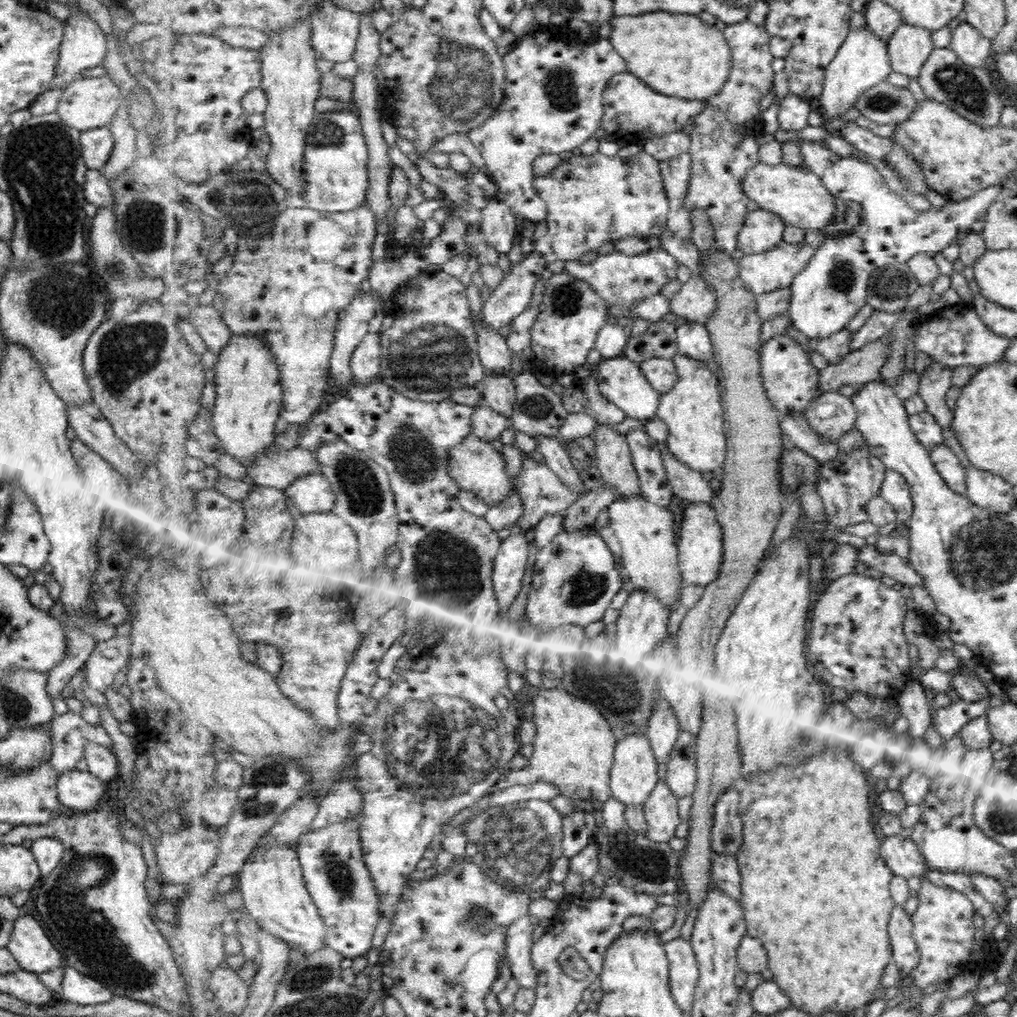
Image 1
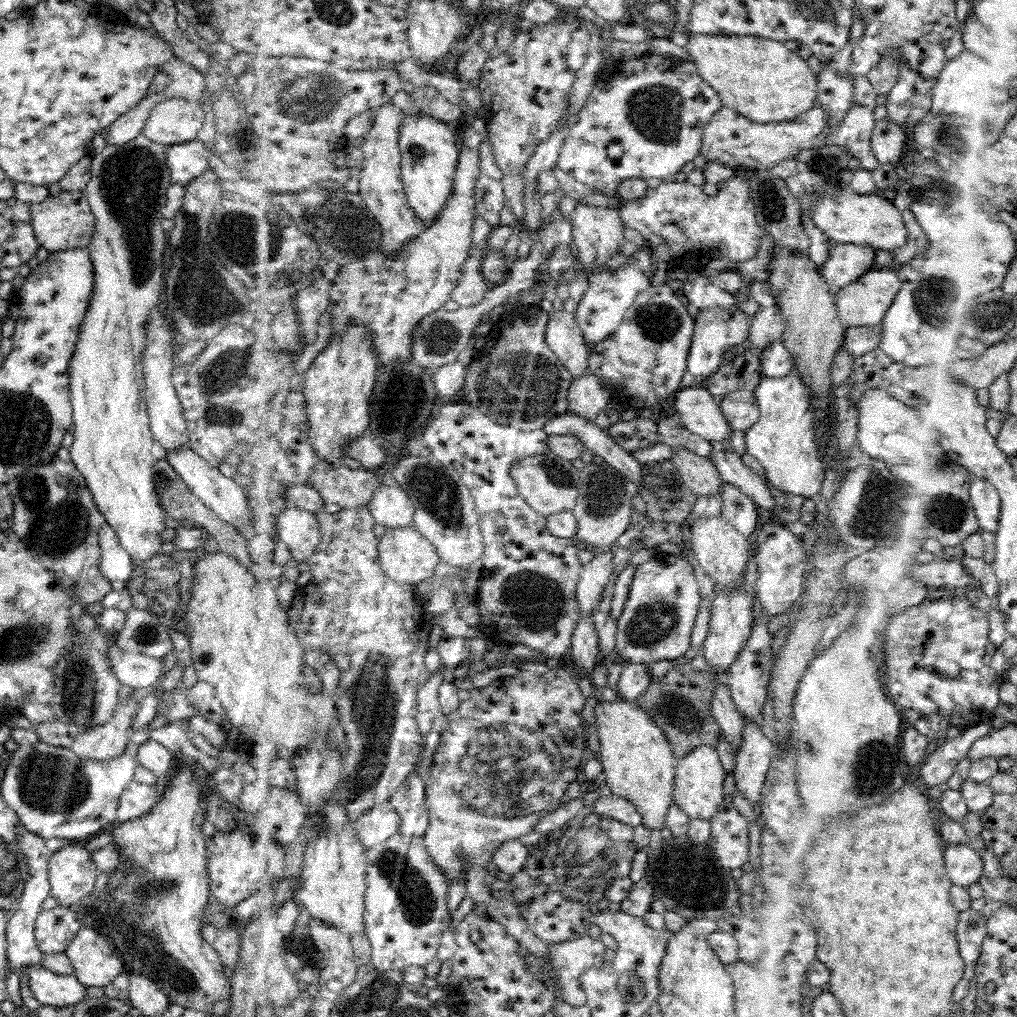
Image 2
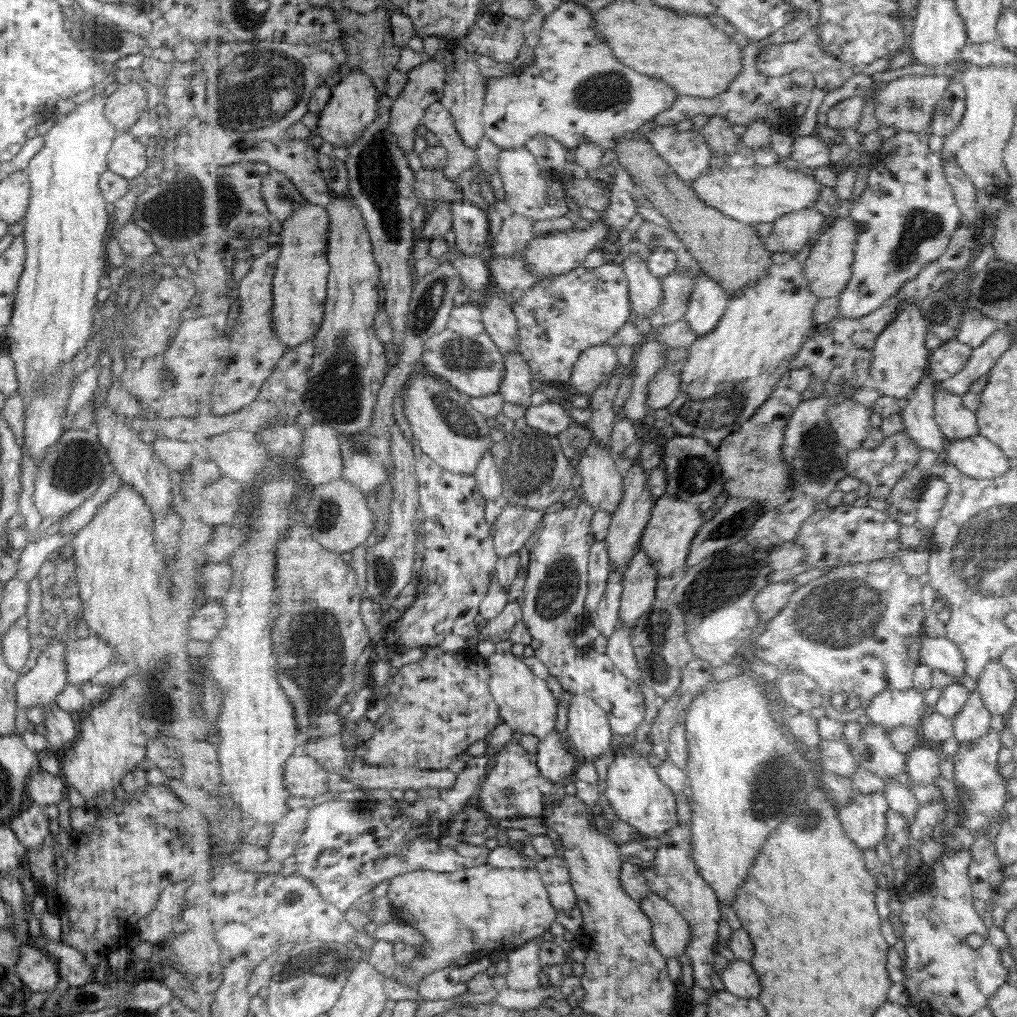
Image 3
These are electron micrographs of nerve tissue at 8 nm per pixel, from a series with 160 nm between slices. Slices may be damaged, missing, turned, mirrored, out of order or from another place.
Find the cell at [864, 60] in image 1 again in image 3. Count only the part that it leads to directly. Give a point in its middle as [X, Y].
[938, 33]

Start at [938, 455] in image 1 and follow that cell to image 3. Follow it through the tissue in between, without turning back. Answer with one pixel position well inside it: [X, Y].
[959, 423]

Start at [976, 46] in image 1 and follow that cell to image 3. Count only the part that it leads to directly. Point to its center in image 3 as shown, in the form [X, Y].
[1014, 32]

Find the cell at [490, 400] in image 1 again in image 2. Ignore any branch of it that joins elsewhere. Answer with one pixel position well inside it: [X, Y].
[588, 397]

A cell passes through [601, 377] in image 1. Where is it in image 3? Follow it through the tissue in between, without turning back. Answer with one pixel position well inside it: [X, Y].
[593, 369]

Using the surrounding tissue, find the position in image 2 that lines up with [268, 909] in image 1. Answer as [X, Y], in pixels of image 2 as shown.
[334, 927]

